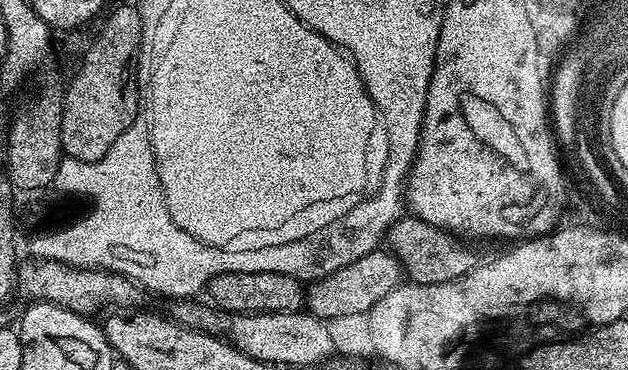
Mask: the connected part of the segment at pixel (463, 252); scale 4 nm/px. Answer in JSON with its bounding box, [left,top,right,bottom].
[385,217,477,285]

